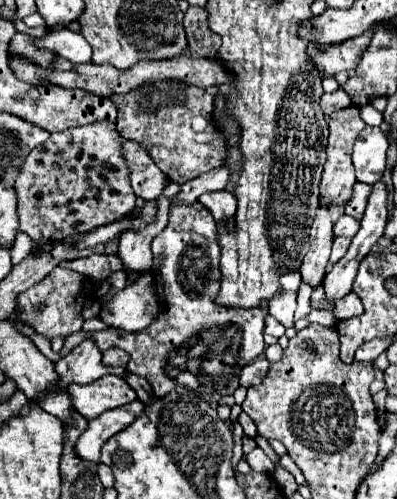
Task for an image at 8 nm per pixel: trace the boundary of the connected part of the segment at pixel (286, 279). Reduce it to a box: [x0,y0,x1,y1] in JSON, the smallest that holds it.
[281,272,301,292]

